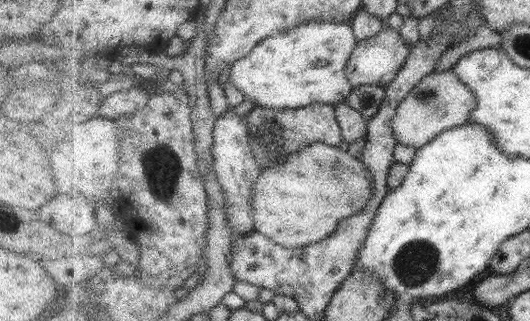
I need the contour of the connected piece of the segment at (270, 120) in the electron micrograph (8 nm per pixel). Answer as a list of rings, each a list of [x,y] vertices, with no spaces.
[[[314,103],[301,109],[256,107],[246,118],[252,138],[250,143],[262,172],[265,172],[269,166],[284,161],[294,152],[310,147],[313,143],[321,142],[337,147],[344,139],[335,106],[329,104]]]

